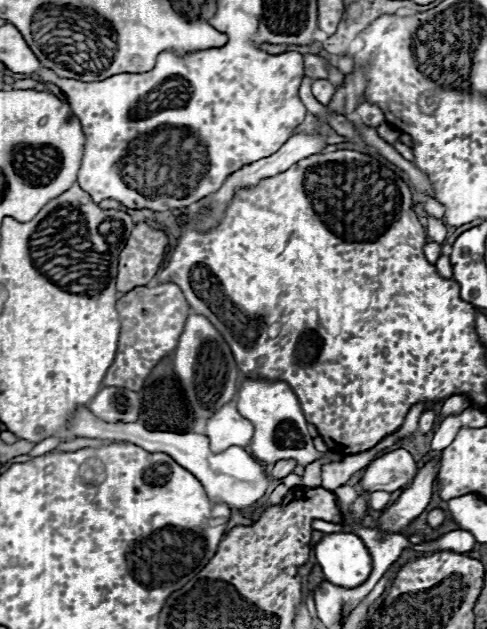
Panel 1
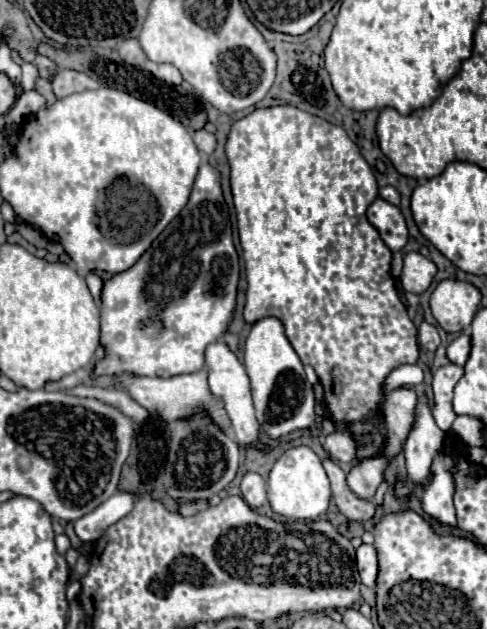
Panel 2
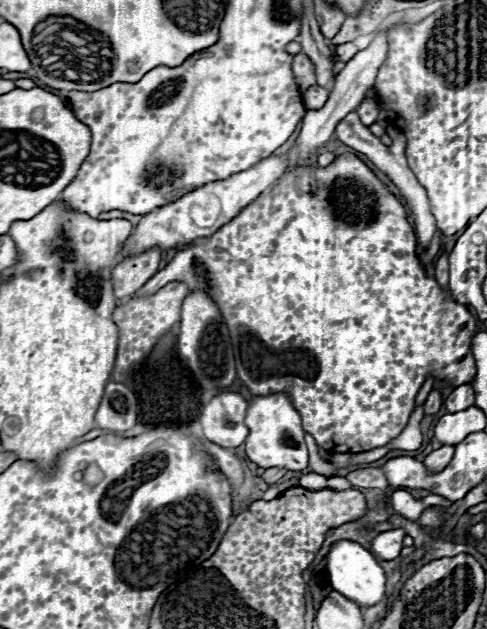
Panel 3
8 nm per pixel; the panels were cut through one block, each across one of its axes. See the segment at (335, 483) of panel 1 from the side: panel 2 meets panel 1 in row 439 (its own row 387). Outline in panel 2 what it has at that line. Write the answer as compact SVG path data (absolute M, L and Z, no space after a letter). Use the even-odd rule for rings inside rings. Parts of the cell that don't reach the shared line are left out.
M406 364L406 366L400 366L396 368L390 376L388 376L388 382L384 382L384 392L394 390L394 388L400 388L400 386L414 386L414 384L420 384L422 382L422 370L414 364Z

